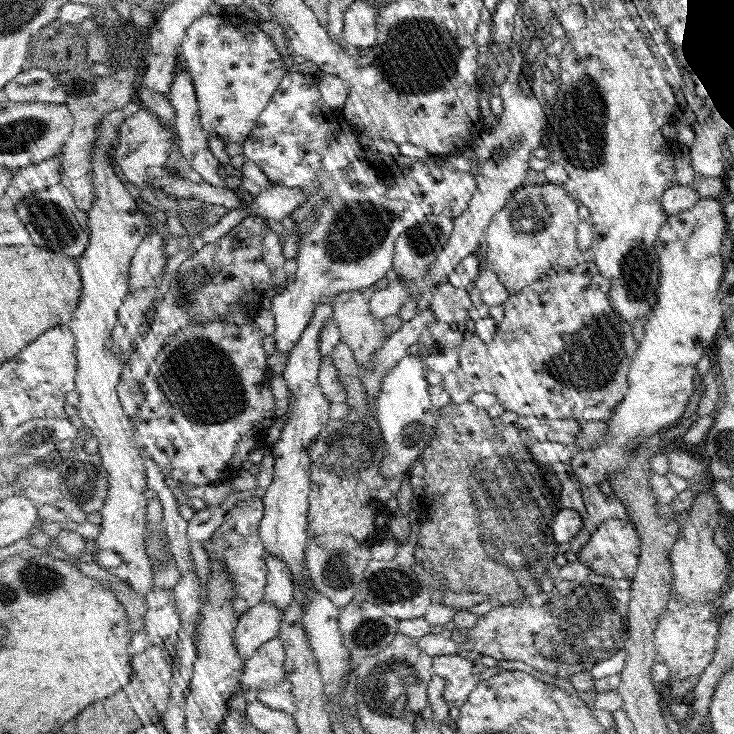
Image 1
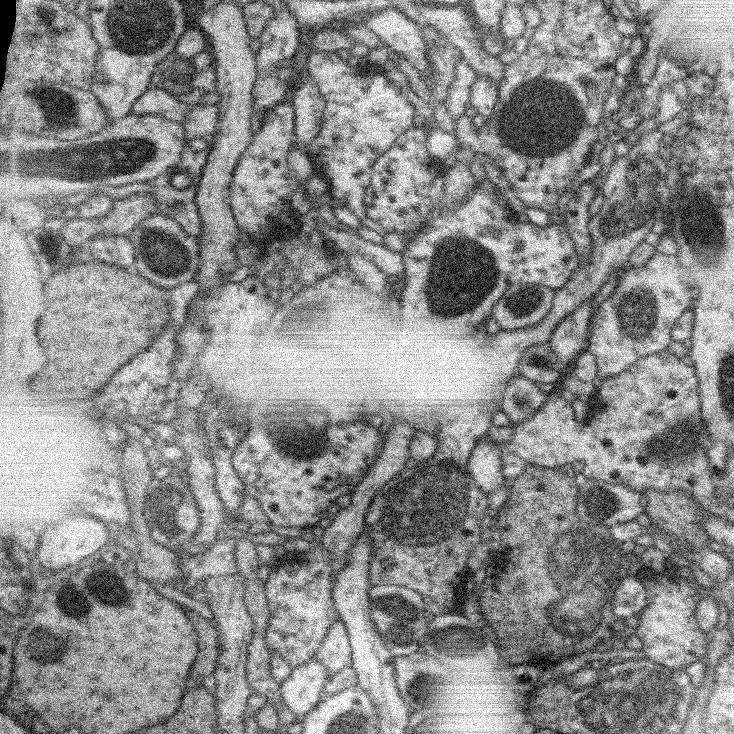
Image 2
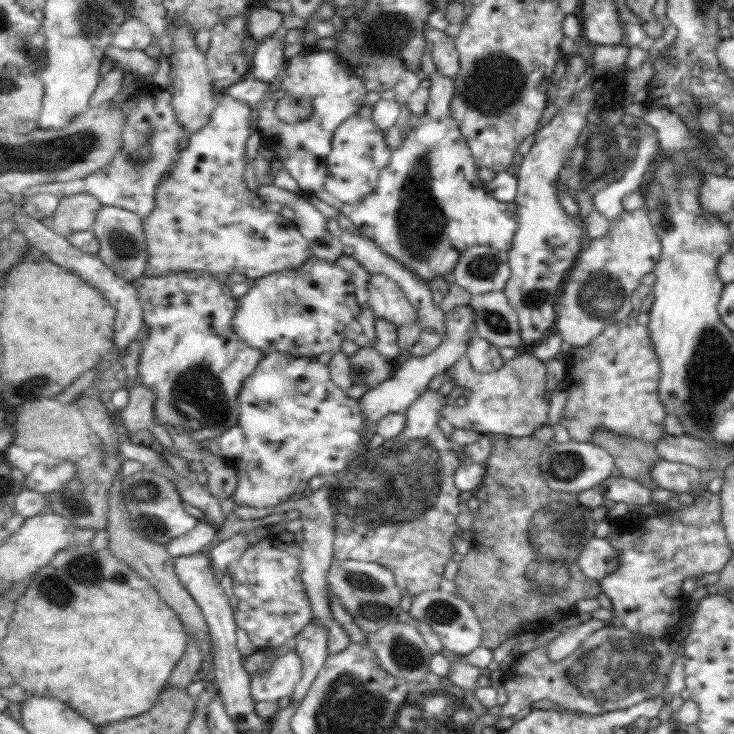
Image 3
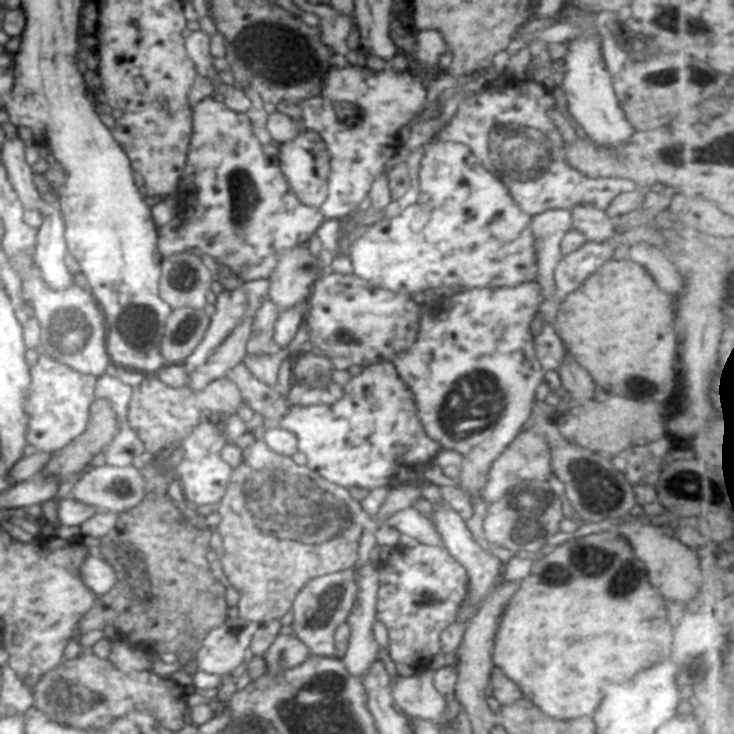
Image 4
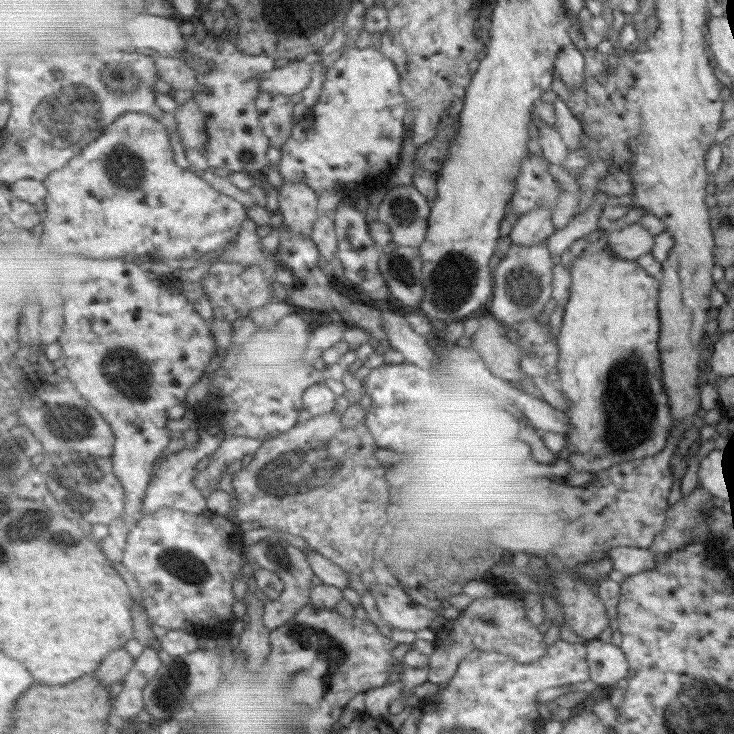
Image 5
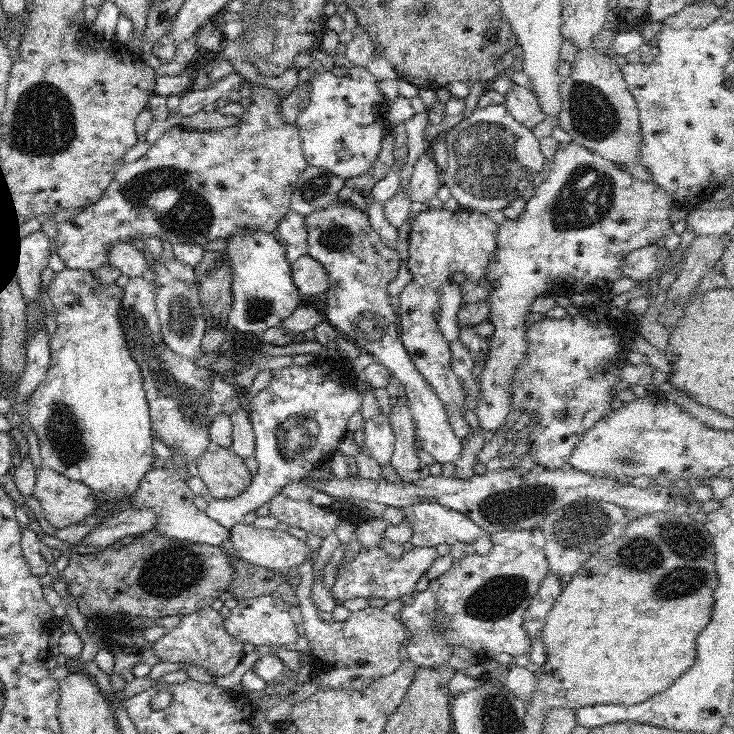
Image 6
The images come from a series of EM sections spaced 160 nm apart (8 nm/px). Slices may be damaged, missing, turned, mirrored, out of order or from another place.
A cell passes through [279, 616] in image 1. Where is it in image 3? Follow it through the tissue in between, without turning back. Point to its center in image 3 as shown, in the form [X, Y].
[279, 679]

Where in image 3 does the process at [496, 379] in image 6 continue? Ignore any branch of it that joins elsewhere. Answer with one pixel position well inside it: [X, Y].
[207, 219]

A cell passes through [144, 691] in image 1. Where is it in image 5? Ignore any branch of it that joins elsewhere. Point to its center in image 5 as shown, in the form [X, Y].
[56, 724]

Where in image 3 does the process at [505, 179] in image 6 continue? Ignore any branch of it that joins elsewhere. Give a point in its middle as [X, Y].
[305, 147]

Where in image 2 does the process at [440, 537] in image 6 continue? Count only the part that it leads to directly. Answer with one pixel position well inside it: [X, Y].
[424, 524]

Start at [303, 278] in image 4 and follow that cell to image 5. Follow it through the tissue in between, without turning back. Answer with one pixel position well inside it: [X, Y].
[298, 204]

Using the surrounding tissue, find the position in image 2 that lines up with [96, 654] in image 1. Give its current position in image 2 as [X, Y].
[154, 678]

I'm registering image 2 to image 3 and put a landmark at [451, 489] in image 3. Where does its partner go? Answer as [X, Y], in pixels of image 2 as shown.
[476, 517]

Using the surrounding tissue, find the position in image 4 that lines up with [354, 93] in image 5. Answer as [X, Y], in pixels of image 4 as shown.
[231, 142]

